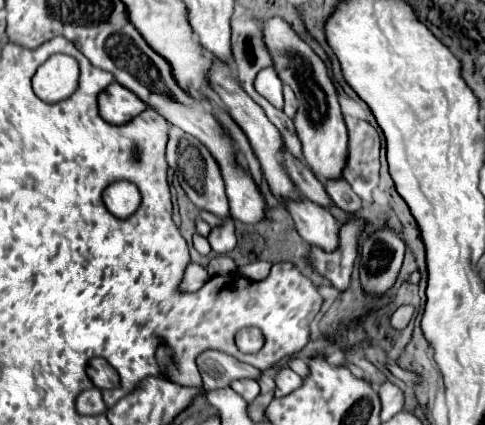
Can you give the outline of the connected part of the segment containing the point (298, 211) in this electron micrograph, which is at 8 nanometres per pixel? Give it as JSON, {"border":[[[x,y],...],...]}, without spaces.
{"border":[[[302,200],[302,204],[290,204],[288,212],[296,222],[298,234],[310,246],[318,246],[324,252],[334,252],[334,248],[338,248],[338,222],[326,208]]]}

